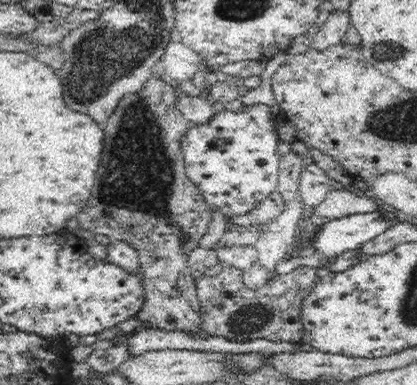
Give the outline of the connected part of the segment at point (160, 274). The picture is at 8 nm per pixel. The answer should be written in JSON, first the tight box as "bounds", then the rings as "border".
{"bounds":[77,67,211,339],"border":[[[155,67],[150,69],[141,89],[137,93],[127,94],[117,103],[115,111],[103,127],[103,179],[97,177],[83,209],[77,211],[79,229],[84,238],[91,235],[109,234],[112,240],[128,243],[138,253],[138,263],[143,272],[147,301],[136,319],[148,328],[159,331],[179,331],[194,339],[207,339],[207,330],[203,329],[203,310],[196,290],[194,270],[189,264],[191,253],[201,246],[203,235],[207,233],[211,210],[203,193],[185,173],[182,141],[187,131],[194,126],[182,115],[178,101],[184,88],[176,87],[164,73]]]}

